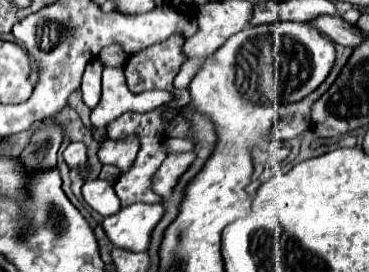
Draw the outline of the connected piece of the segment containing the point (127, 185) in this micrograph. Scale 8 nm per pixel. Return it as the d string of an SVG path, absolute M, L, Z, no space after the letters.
M157 108L146 114L136 114L136 112L126 112L122 114L120 118L116 118L114 122L110 122L108 126L108 136L112 140L124 140L128 136L138 136L140 140L140 150L138 150L138 158L134 162L134 166L130 168L130 172L122 174L116 184L114 184L114 190L122 202L122 206L130 206L130 204L136 204L136 202L150 202L150 204L156 204L160 202L162 198L158 194L152 192L150 188L150 180L154 176L154 172L158 170L158 166L162 164L162 160L166 158L166 152L164 152L164 146L162 146L162 138L164 138L164 132L168 128L168 124L164 124L160 120L160 114L162 114L163 108Z

